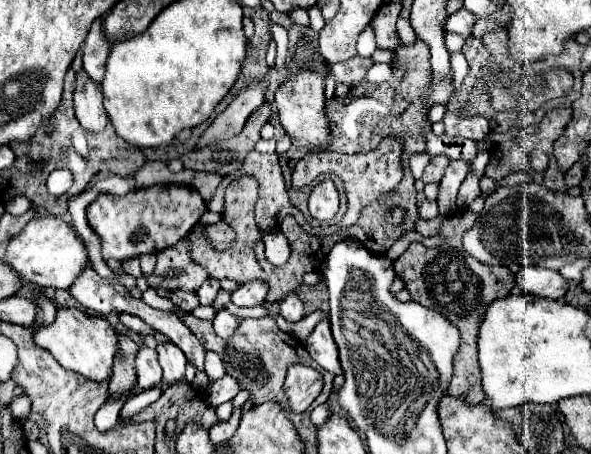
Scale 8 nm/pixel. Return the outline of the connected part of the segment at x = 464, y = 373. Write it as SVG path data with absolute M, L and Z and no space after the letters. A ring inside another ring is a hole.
M464 211L452 215L444 221L440 235L446 237L444 245L438 249L426 249L422 243L410 243L408 249L394 261L396 275L406 283L406 289L412 295L412 301L440 311L448 317L460 331L462 345L458 349L458 357L454 359L454 377L448 387L448 395L452 397L468 397L466 403L482 403L484 391L480 385L480 365L478 365L478 329L486 313L486 305L494 299L510 295L510 289L516 285L512 273L506 267L490 267L482 265L462 249L462 233L468 231L476 221L472 211Z

